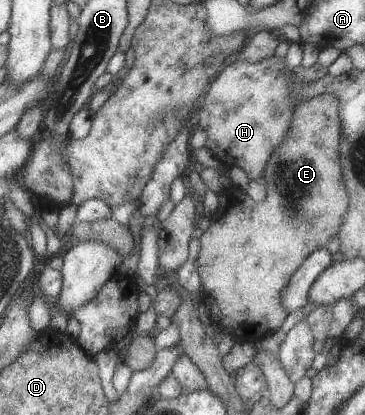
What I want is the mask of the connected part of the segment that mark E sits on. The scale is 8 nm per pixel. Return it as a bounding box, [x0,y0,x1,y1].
[194,93,348,332]

